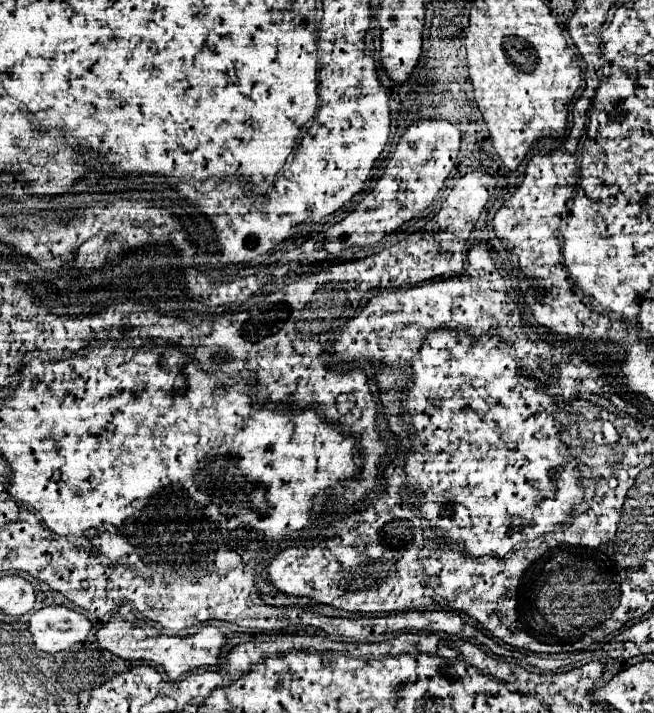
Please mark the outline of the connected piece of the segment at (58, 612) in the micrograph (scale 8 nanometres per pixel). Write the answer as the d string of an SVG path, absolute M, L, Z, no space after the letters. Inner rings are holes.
M62 605L44 607L32 613L28 631L32 633L34 645L44 653L56 653L82 643L90 633L92 623L84 613L66 609Z

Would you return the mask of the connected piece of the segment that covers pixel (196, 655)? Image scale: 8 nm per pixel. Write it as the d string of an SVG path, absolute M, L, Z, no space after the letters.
M122 605L106 625L102 625L96 633L96 641L100 643L102 649L110 651L116 657L134 661L134 659L144 659L144 661L154 661L156 665L164 667L166 675L170 681L178 681L182 673L188 673L196 667L212 667L218 663L218 655L222 649L224 635L220 633L218 627L202 627L200 633L192 637L166 637L158 635L152 625L146 621L140 621L134 617L132 609L128 605Z

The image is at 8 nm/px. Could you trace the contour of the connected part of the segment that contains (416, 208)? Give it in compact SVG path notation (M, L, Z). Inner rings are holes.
M418 121L412 127L408 127L408 131L400 137L396 145L396 151L388 161L384 175L378 179L374 191L368 193L366 197L366 203L374 203L374 207L382 211L368 211L372 209L370 205L366 205L364 211L352 211L344 221L308 239L302 247L286 253L284 263L280 263L280 269L282 271L286 269L288 273L300 265L323 263L328 255L340 253L348 247L376 245L384 239L384 235L398 231L402 223L420 217L422 211L434 201L434 197L442 189L444 179L450 175L458 149L460 149L460 131L448 121Z

